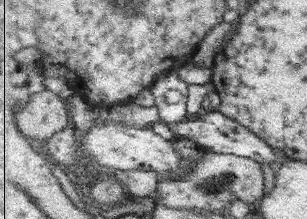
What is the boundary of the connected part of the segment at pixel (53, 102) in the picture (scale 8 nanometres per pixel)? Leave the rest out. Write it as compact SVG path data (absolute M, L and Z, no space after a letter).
M47 89L33 94L30 102L16 113L16 117L20 131L39 146L43 146L43 143L50 141L52 136L72 126L66 99L60 98L58 94Z

